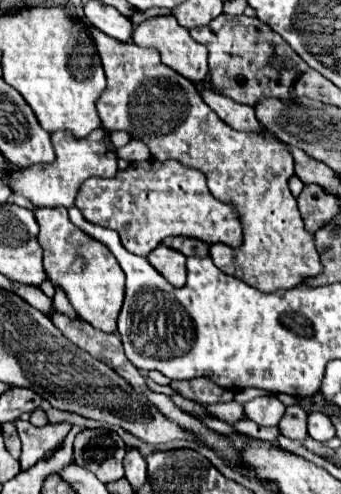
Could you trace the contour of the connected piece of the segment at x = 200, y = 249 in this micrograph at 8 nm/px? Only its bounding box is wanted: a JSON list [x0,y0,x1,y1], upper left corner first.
[163,237,209,257]

